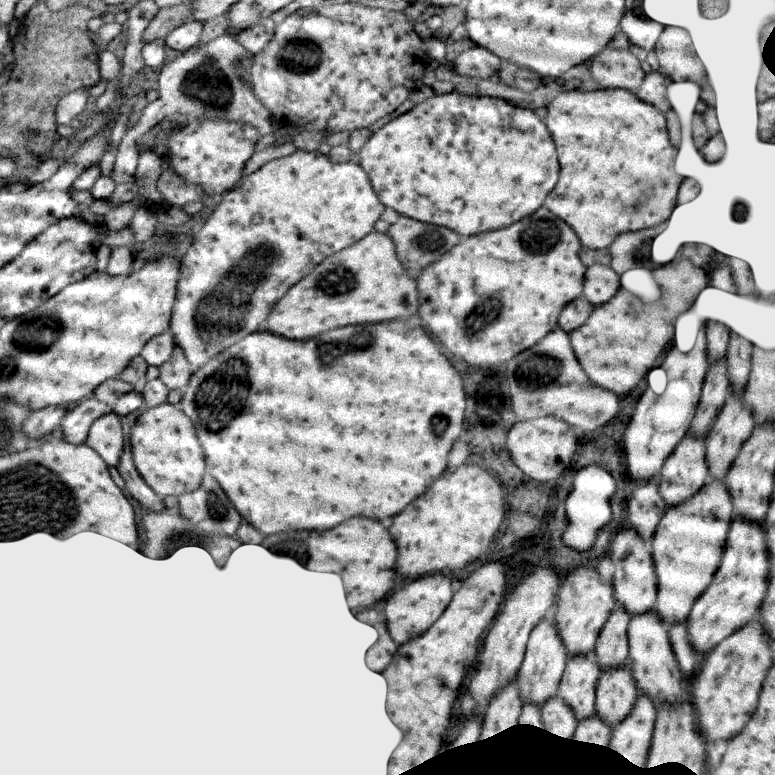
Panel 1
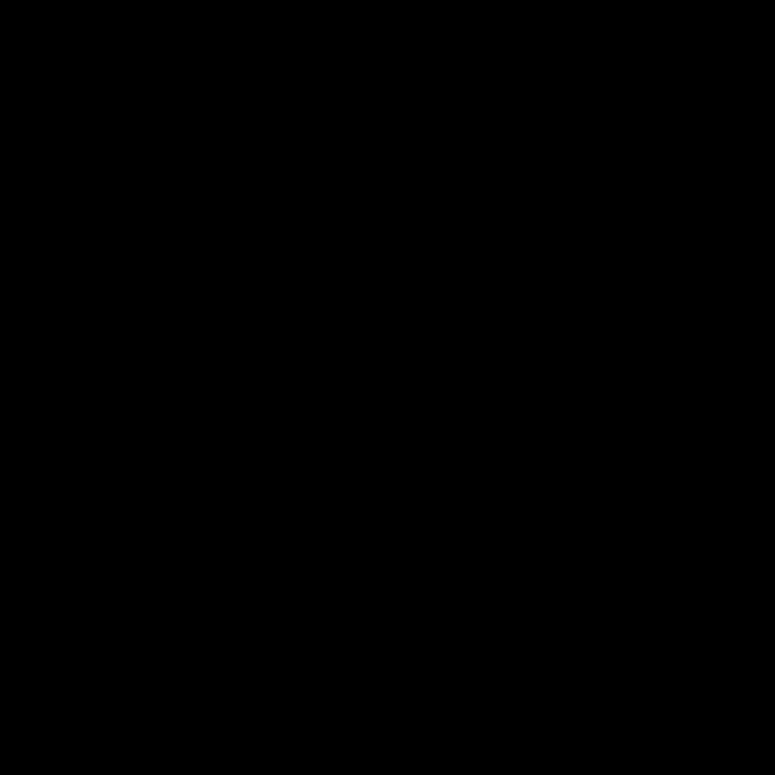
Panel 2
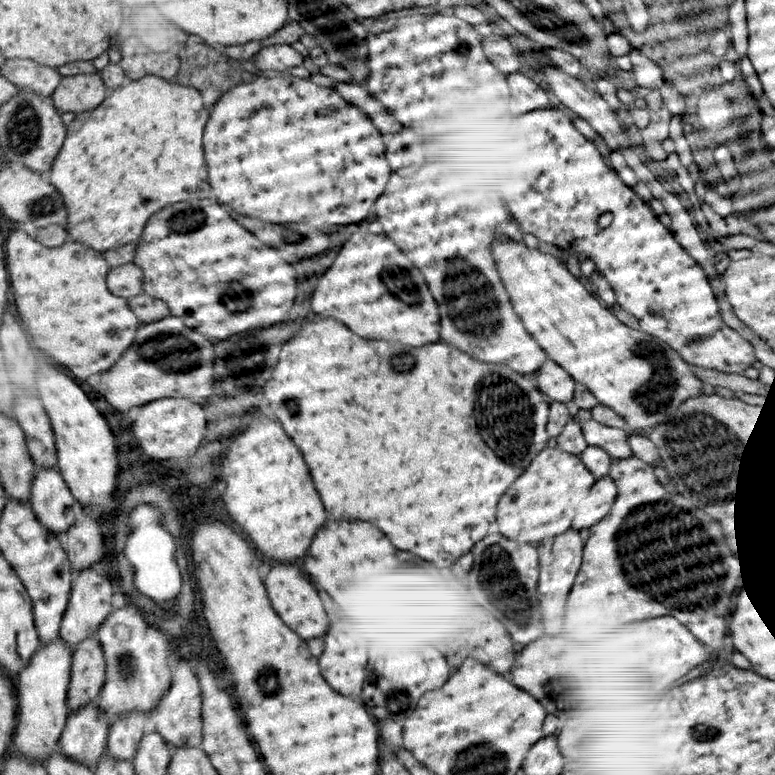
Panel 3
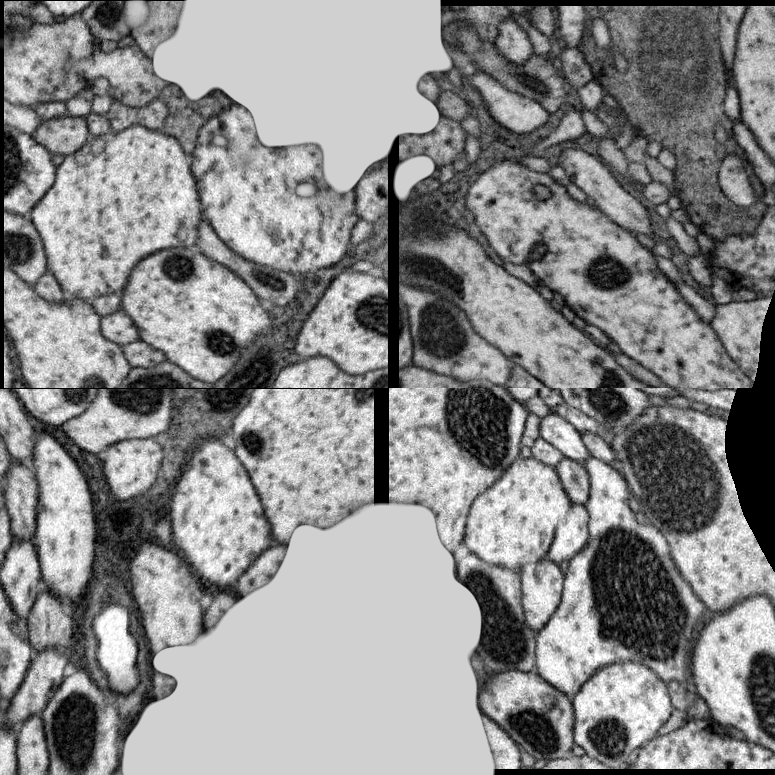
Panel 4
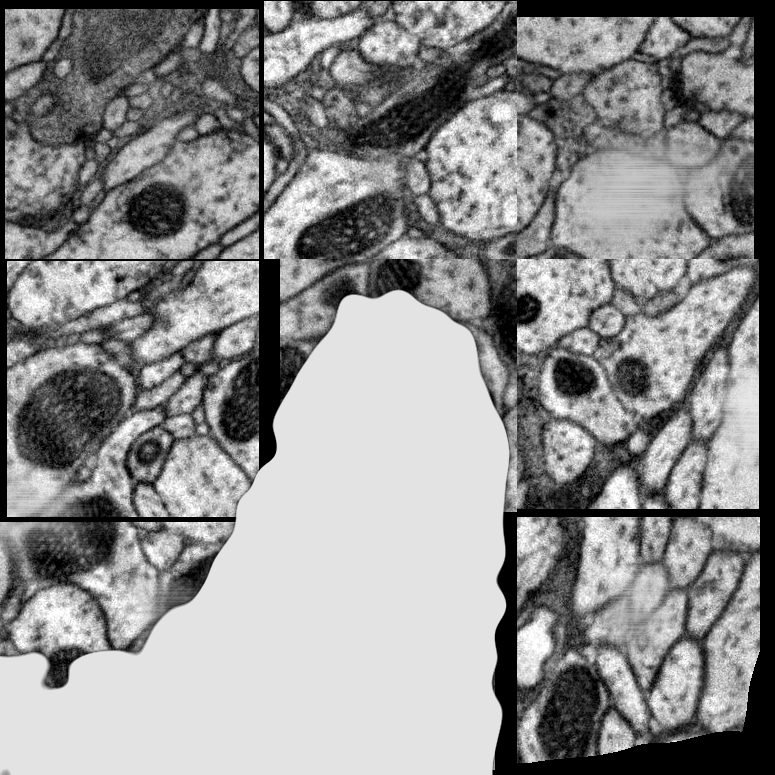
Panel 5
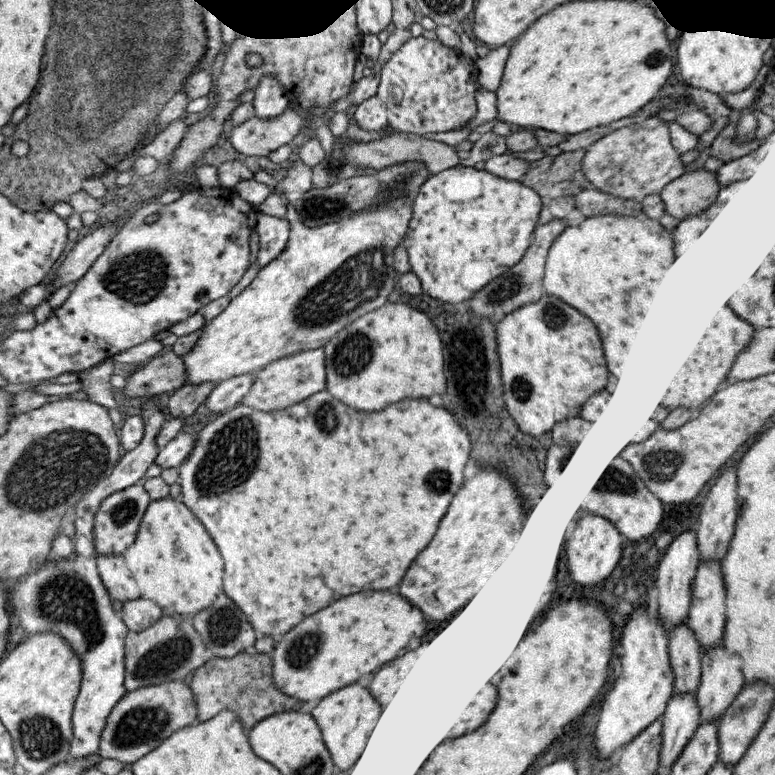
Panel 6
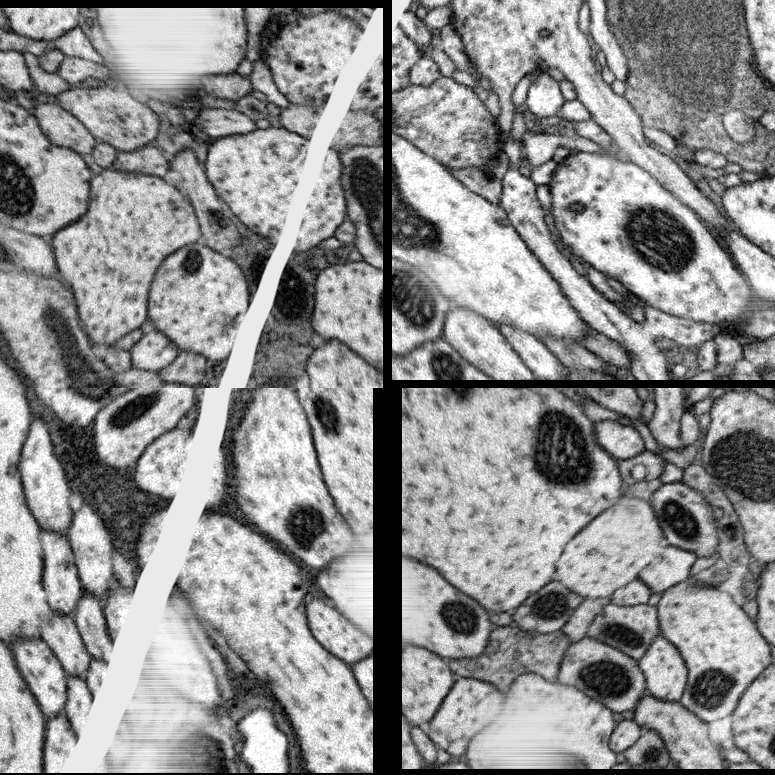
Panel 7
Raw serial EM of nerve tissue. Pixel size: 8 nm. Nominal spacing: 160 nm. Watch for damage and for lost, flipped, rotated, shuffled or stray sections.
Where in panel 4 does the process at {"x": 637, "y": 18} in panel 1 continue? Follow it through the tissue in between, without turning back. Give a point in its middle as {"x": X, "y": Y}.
{"x": 105, "y": 16}

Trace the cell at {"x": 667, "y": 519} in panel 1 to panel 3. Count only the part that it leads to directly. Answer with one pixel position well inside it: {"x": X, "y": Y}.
{"x": 37, "y": 557}

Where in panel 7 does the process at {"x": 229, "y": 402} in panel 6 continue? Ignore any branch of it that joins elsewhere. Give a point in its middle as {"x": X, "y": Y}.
{"x": 533, "y": 353}

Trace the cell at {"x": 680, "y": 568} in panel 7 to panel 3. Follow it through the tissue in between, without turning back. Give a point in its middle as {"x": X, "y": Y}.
{"x": 597, "y": 505}

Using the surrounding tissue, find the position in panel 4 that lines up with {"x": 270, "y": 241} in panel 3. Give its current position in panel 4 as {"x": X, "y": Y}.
{"x": 262, "y": 293}

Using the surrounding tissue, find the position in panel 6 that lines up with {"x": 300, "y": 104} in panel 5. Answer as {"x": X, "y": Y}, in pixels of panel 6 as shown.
{"x": 294, "y": 176}

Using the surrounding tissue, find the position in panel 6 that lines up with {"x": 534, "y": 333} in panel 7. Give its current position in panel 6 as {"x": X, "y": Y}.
{"x": 245, "y": 362}

